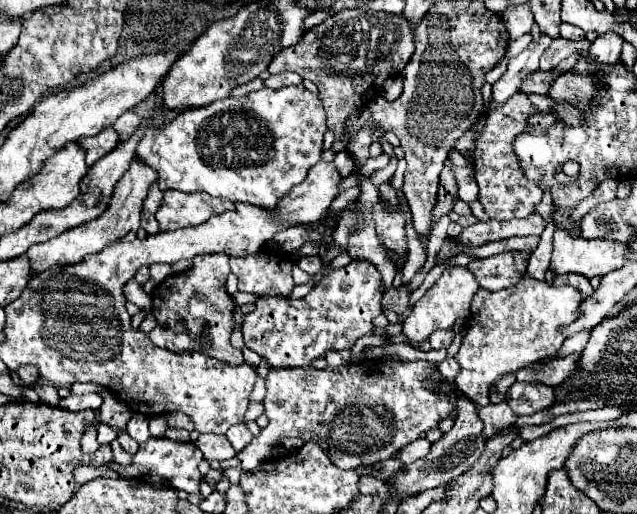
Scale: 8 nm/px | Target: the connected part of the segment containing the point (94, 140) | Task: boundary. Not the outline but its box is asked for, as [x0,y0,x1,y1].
[79,128,119,166]

